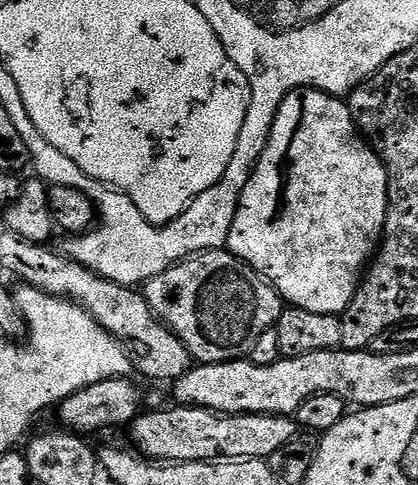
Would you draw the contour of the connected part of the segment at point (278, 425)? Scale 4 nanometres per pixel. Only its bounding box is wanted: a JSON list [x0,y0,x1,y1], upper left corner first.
[128,405,299,464]

